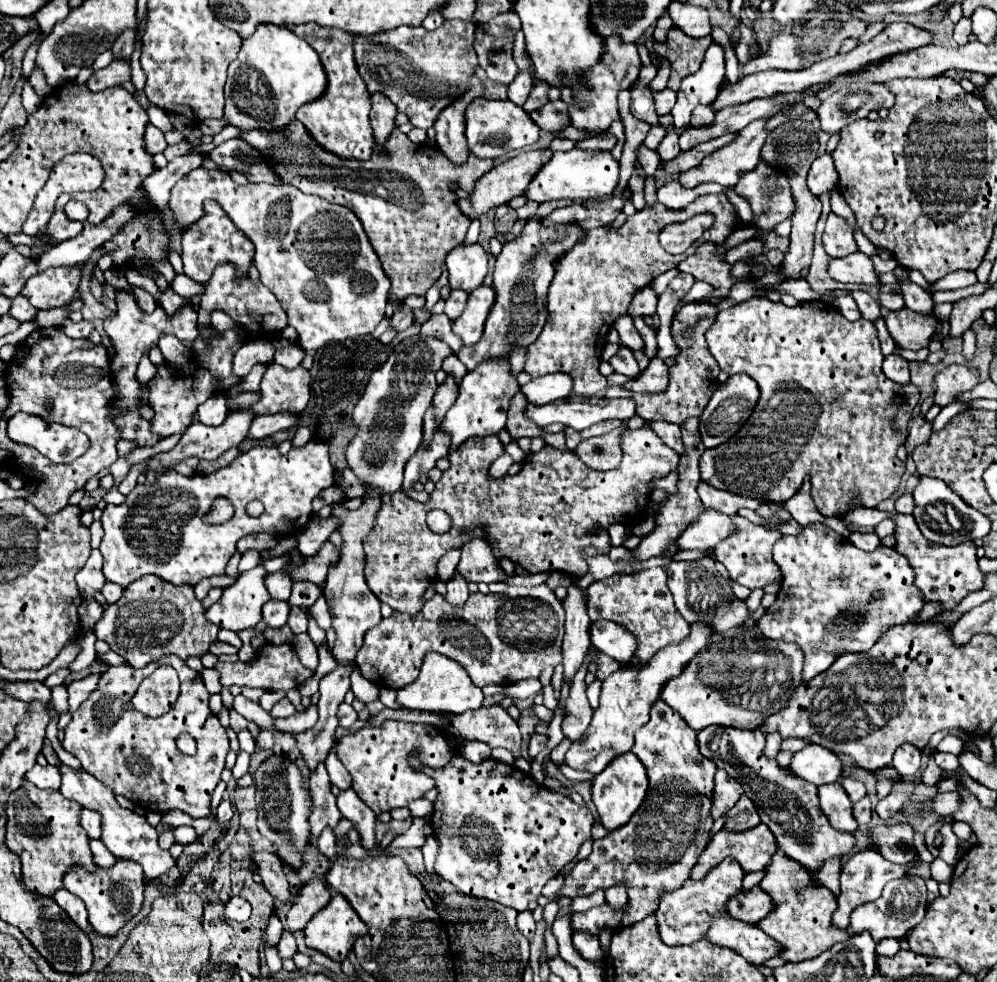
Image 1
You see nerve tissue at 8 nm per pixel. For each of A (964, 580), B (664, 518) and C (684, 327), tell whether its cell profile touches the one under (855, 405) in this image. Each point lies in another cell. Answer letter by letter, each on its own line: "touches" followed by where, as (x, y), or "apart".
A: touches (859, 506)
B: touches (699, 466)
C: touches (707, 343)

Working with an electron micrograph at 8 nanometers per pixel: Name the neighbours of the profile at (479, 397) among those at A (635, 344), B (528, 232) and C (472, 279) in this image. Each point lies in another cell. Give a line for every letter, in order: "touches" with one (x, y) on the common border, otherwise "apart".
A: apart
B: touches (485, 360)
C: apart

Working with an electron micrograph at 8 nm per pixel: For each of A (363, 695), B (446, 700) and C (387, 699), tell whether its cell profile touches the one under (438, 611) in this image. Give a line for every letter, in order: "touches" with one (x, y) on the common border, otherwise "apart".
A: touches (367, 678)
B: touches (451, 659)
C: touches (388, 687)

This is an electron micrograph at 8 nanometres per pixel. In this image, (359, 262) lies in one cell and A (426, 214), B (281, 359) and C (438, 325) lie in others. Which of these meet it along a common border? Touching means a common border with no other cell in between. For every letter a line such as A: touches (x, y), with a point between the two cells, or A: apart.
A: touches (360, 222)
B: touches (301, 347)
C: apart

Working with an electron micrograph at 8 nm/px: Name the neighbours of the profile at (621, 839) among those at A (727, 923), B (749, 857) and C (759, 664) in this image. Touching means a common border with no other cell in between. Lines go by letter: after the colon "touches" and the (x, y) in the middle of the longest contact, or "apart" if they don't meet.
A: touches (667, 891)
B: touches (699, 856)
C: touches (679, 715)

